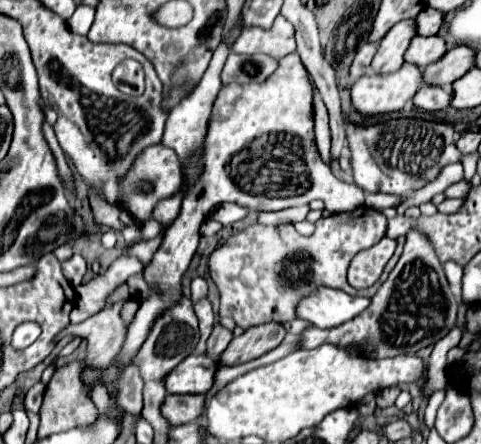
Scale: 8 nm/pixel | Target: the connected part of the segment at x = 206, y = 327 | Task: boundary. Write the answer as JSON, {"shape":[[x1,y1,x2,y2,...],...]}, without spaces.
{"shape":[[201,298,197,304,195,304,195,312,197,312,197,318,199,318,199,332,201,332,201,338,199,338,199,344,197,344,197,354,205,354,205,342,213,330,213,324,215,324,215,314,213,314,213,306,209,302,209,298]]}

